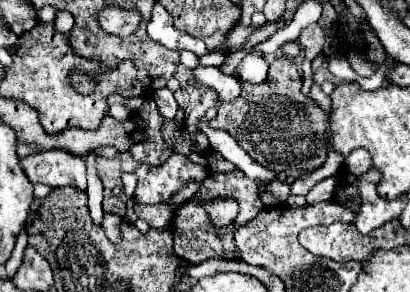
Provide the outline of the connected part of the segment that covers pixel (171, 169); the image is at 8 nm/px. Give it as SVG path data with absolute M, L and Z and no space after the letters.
M130 152L122 154L122 172L130 172L138 178L136 196L142 204L168 204L176 214L178 204L172 204L170 198L182 190L190 180L202 182L208 176L208 170L200 164L192 164L184 154L172 154L164 166L140 164L132 158Z

